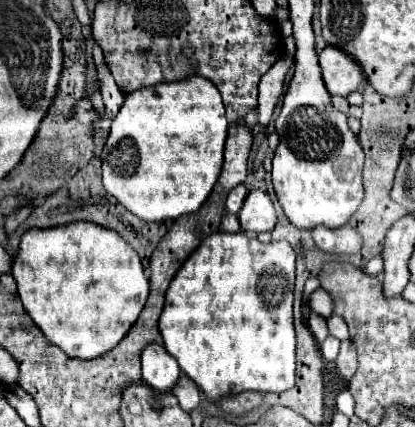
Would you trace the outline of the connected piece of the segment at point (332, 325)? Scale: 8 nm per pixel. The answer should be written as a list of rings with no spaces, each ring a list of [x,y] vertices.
[[[330,315],[330,317],[328,317],[328,329],[330,329],[330,335],[336,337],[336,339],[340,339],[340,341],[350,339],[346,321],[344,321],[340,315]]]

